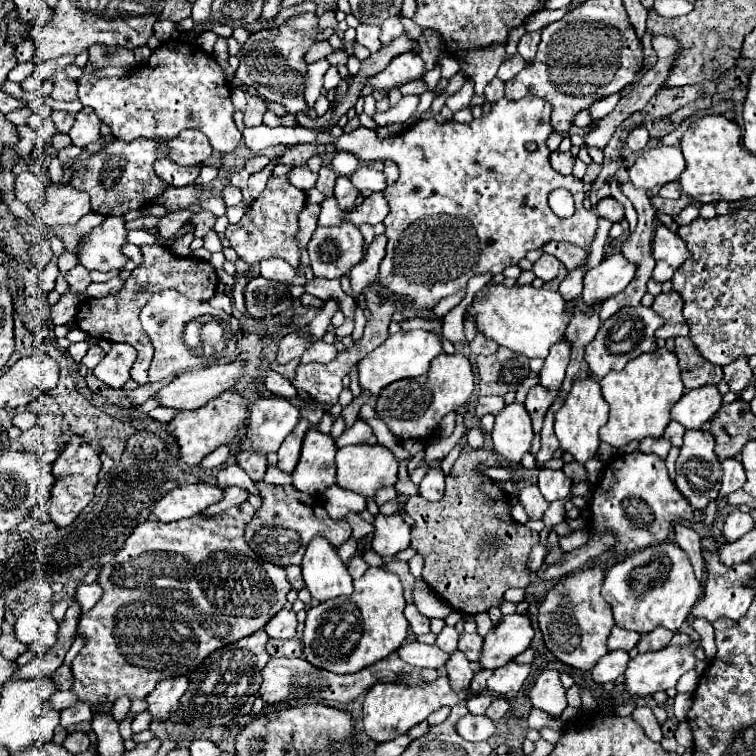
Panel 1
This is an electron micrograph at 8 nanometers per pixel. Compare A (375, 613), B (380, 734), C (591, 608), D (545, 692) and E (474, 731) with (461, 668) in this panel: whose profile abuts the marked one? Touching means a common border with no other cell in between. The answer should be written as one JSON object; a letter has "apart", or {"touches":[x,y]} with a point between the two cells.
{"A":"apart","B":{"touches":[451,687]},"C":"apart","D":"apart","E":"apart"}

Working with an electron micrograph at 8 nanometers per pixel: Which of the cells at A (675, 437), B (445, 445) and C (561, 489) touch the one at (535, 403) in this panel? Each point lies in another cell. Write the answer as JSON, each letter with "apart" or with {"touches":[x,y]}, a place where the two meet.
{"A":"apart","B":"apart","C":"apart"}

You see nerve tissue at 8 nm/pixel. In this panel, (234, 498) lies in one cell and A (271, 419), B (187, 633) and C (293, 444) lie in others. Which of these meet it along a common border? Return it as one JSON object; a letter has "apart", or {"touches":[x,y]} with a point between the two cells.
{"A":"apart","B":{"touches":[222,512]},"C":"apart"}

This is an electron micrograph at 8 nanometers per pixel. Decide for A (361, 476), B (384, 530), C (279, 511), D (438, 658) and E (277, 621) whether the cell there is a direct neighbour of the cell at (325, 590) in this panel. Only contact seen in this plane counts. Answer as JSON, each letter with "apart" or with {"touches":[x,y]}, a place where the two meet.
{"A":"apart","B":"apart","C":{"touches":[309,543]},"D":"apart","E":"apart"}

